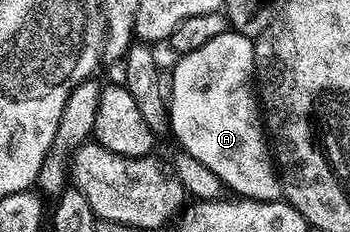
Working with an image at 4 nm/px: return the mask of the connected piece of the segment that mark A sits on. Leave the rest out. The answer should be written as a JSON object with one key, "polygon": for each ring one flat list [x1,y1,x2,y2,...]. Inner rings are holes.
{"polygon":[[227,30,223,34,219,34,217,40,206,42,199,50,191,50,186,56,180,57,177,64,172,69,174,78,174,89,171,90,171,96,167,101,167,111,169,114,169,127,172,135,177,135,177,140,187,151,194,156,195,159,201,160,203,166,207,166,211,170,215,170,215,174,219,174,219,178,224,182,226,189,230,193,240,194,247,200,281,200,281,177,275,174,275,160,267,151,267,132,264,127,259,126,259,104,256,99,249,97,249,88,251,92,251,83,254,81,254,73,251,71,251,44,248,39,241,37,237,32]]}

